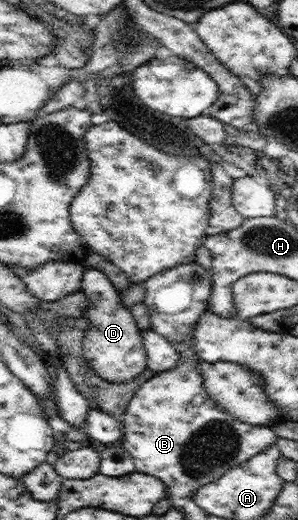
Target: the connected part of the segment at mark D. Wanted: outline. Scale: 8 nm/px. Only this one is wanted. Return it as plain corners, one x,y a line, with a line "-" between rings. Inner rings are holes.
87,265
82,277
82,292
89,298
86,319
90,329
85,333
82,350
87,363
101,379
124,384
144,371
147,363
142,332
137,328
129,309
120,303
120,294
100,269

